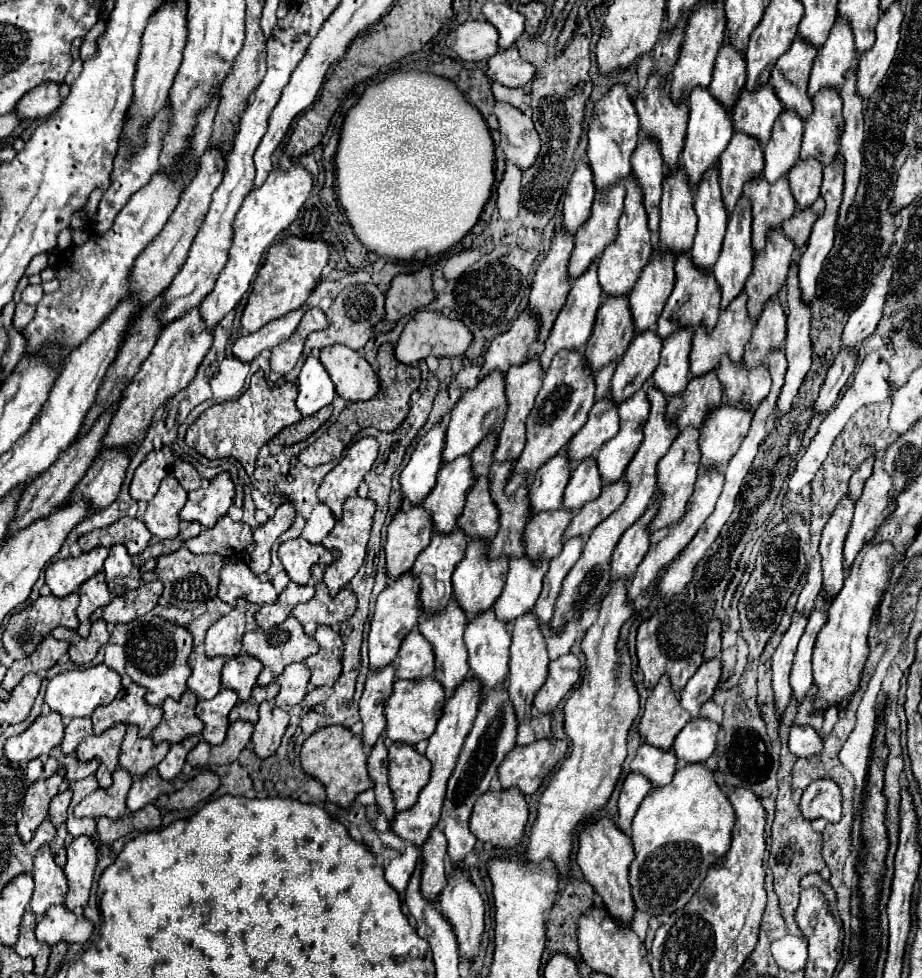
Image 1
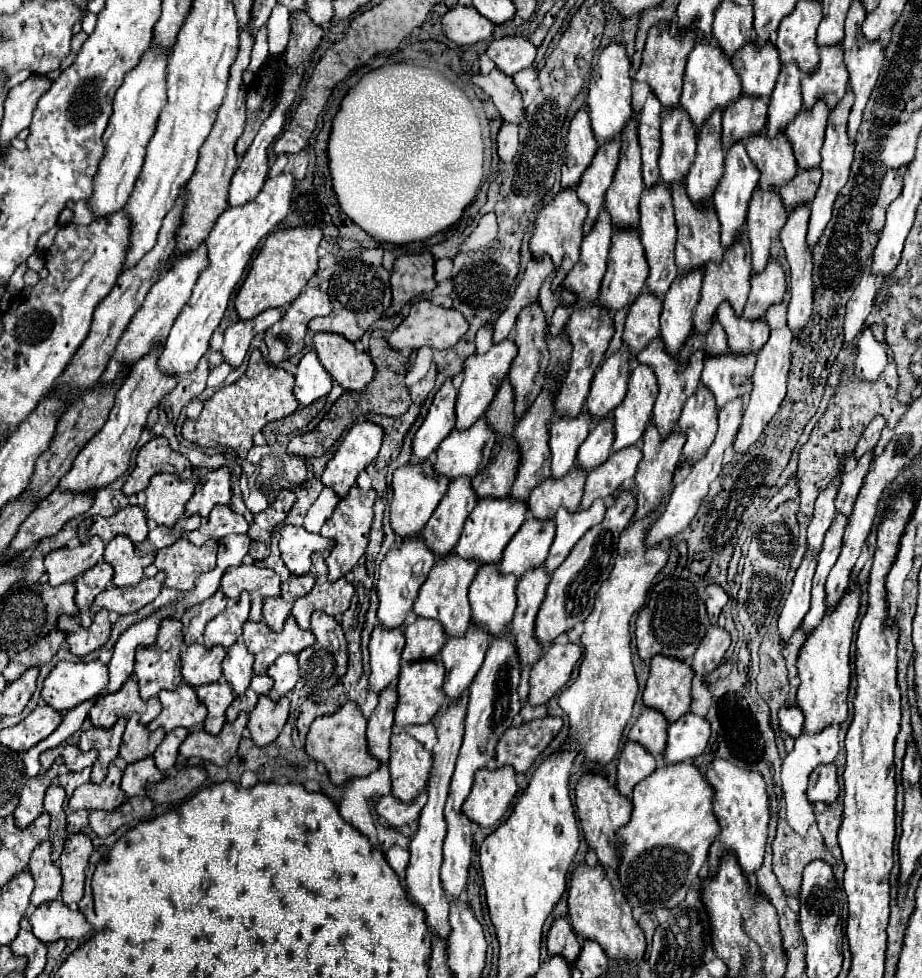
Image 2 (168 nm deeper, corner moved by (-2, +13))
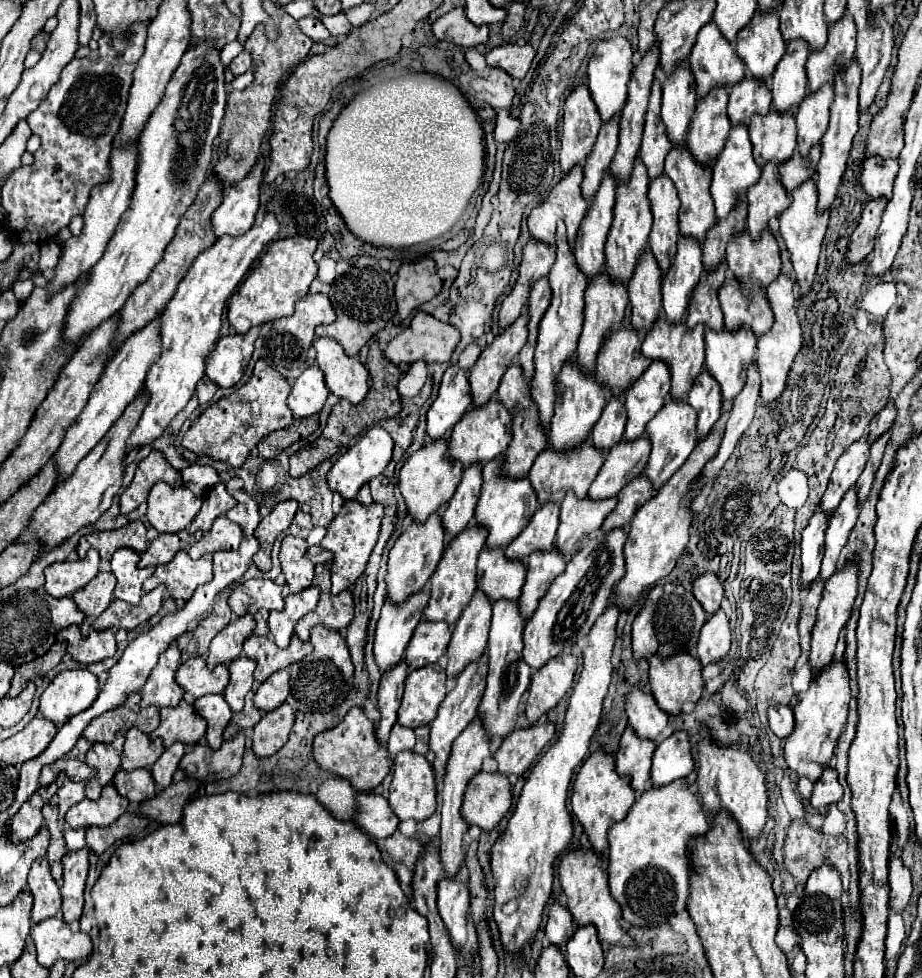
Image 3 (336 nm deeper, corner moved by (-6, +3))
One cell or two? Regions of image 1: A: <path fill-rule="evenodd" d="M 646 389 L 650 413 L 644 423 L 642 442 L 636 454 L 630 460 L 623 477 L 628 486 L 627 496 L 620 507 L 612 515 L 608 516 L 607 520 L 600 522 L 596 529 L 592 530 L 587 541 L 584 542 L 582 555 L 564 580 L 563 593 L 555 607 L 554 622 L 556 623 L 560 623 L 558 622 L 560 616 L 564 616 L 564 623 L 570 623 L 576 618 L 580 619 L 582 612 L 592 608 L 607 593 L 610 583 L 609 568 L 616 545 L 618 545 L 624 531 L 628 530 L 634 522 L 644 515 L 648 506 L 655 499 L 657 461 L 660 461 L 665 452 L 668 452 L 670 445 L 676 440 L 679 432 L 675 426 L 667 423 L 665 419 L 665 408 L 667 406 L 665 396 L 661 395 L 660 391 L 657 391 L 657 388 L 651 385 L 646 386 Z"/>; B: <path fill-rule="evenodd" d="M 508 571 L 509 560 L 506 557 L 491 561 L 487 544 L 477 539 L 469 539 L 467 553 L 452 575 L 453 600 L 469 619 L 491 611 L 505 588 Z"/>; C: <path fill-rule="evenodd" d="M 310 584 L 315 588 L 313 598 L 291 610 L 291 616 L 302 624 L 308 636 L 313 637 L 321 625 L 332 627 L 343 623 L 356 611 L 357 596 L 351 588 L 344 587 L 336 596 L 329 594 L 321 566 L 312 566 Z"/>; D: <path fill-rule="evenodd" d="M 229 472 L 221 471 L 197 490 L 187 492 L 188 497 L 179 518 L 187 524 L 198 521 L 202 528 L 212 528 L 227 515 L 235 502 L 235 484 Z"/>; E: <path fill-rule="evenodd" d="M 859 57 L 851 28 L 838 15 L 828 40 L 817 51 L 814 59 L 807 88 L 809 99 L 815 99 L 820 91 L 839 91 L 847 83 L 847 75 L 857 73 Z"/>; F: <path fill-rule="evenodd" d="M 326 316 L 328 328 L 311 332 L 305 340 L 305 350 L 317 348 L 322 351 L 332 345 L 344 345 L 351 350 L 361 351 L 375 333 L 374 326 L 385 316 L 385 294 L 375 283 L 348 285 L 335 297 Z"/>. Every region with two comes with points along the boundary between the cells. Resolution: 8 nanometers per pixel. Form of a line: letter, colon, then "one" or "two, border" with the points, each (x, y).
A: one
B: one
C: one
D: one
E: one
F: one

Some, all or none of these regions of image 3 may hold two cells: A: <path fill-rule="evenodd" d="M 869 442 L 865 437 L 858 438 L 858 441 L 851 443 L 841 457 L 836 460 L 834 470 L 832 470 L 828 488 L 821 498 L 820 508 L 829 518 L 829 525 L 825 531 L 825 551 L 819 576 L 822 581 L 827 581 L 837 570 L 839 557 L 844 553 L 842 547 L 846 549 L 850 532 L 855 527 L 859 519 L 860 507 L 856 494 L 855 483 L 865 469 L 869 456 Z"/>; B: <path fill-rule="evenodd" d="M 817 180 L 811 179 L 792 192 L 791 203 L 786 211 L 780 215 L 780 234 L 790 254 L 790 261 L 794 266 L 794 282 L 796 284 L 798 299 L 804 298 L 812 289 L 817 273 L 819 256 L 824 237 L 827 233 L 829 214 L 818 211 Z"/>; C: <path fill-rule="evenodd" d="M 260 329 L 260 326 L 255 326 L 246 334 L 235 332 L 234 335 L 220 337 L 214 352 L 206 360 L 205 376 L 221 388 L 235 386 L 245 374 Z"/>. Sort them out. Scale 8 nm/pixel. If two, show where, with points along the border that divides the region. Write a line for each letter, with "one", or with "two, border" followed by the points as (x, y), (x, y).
A: two, border (854, 487), (852, 486), (843, 495), (830, 518)
B: one
C: one

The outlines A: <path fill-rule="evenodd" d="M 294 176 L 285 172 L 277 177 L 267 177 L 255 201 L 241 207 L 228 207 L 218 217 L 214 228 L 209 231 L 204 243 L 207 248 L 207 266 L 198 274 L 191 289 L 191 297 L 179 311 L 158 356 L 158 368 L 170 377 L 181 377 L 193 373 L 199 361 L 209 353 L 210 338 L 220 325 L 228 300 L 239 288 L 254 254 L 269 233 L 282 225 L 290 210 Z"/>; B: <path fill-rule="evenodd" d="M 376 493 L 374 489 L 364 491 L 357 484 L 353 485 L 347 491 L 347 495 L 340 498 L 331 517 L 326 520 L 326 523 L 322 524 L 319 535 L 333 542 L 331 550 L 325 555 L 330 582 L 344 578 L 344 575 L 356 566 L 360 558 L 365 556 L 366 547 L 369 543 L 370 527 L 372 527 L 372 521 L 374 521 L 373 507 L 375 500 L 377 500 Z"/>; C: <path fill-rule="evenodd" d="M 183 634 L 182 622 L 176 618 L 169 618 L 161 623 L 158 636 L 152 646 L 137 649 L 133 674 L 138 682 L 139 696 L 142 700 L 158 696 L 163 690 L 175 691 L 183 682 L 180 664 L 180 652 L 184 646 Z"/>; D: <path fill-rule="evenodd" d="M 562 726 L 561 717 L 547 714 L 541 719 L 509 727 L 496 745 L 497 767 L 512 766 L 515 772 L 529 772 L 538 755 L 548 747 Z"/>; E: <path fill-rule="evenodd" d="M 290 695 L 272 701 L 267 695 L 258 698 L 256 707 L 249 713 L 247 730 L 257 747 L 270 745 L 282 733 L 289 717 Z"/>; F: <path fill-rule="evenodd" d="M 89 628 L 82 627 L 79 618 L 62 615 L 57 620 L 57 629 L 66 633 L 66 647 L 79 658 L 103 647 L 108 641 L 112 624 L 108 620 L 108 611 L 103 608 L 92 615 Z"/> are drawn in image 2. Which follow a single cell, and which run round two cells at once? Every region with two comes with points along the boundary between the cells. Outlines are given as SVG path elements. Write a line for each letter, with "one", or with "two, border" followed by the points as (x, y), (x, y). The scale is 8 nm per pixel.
A: one
B: one
C: one
D: one
E: one
F: one

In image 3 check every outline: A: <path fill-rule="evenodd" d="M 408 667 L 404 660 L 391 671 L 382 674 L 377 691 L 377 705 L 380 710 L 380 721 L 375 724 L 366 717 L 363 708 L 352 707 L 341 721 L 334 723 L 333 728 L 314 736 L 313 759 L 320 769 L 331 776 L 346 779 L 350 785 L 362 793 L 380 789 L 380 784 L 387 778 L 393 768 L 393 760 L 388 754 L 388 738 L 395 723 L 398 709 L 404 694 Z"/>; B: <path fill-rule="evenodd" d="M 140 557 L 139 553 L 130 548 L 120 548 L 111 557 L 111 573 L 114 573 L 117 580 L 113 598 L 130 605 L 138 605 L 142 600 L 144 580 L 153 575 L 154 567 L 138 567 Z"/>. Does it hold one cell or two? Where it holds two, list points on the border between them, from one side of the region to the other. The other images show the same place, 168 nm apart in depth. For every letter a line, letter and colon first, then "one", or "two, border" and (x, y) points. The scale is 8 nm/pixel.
A: two, border (375, 724), (375, 738), (386, 747)
B: one

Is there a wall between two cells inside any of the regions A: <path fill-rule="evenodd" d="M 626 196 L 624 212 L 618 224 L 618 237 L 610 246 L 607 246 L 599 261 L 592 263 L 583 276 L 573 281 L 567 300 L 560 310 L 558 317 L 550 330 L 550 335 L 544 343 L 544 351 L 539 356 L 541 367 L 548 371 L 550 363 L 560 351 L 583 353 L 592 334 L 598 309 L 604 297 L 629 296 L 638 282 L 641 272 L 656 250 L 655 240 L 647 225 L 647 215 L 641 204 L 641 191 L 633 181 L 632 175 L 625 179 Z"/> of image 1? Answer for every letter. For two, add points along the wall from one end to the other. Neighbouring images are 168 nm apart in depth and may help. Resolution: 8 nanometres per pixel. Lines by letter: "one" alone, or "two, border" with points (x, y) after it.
A: two, border (596, 262), (597, 278), (604, 296)

